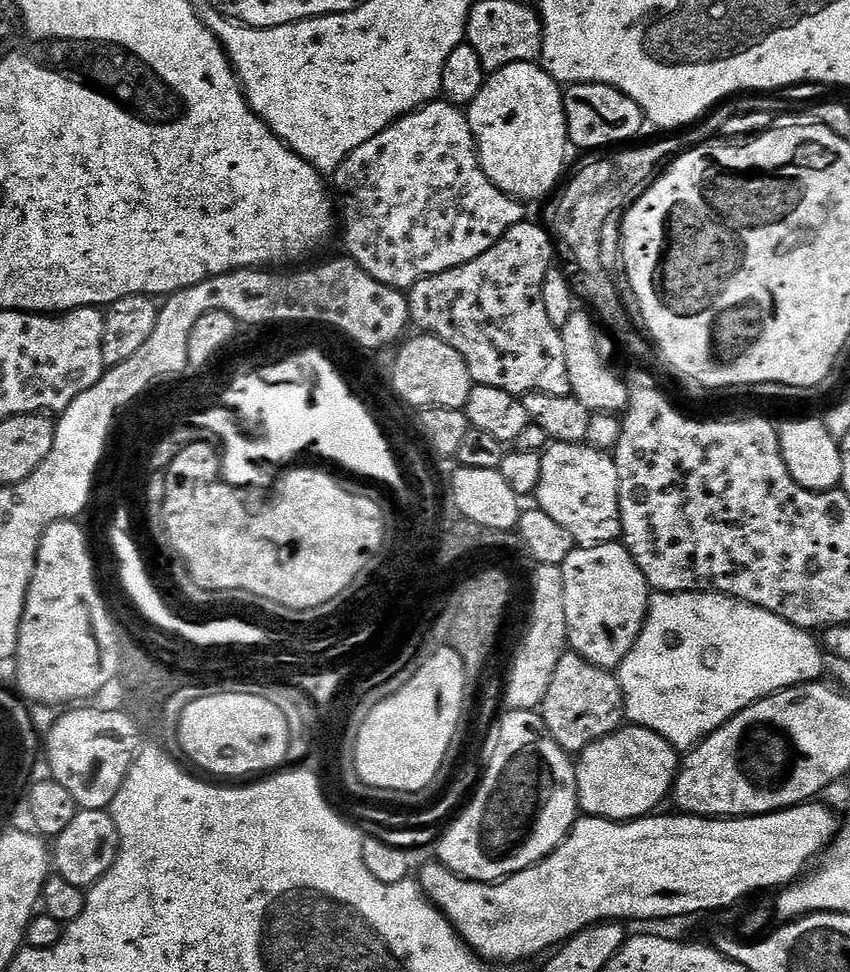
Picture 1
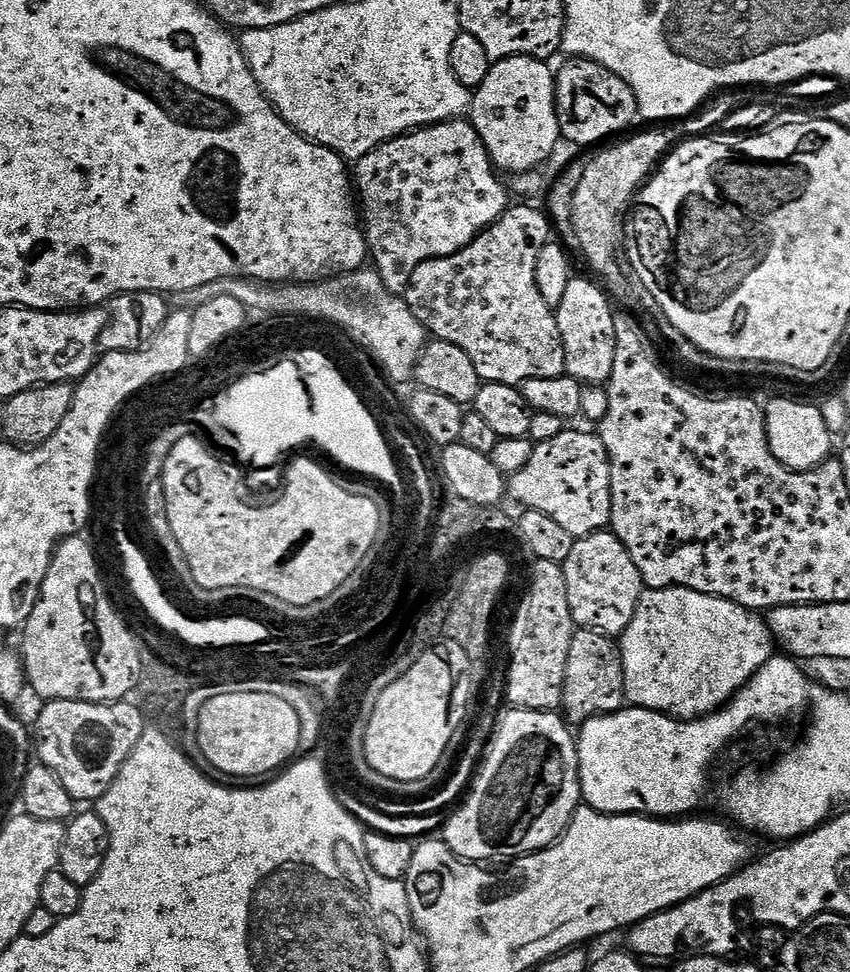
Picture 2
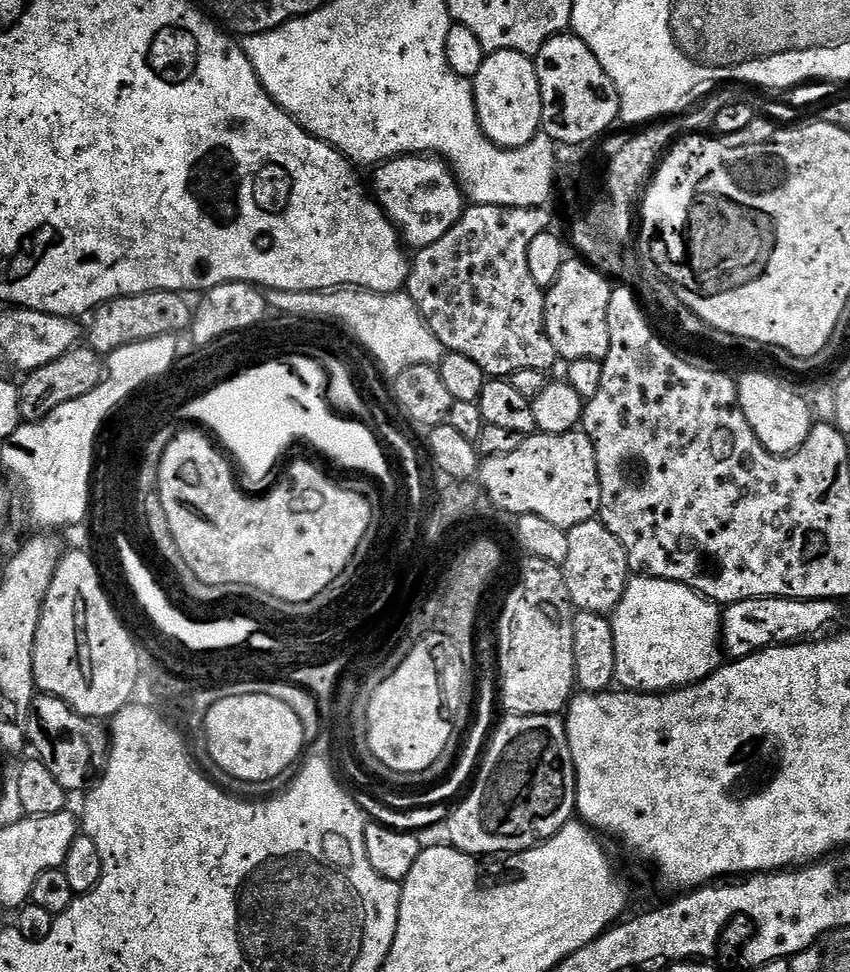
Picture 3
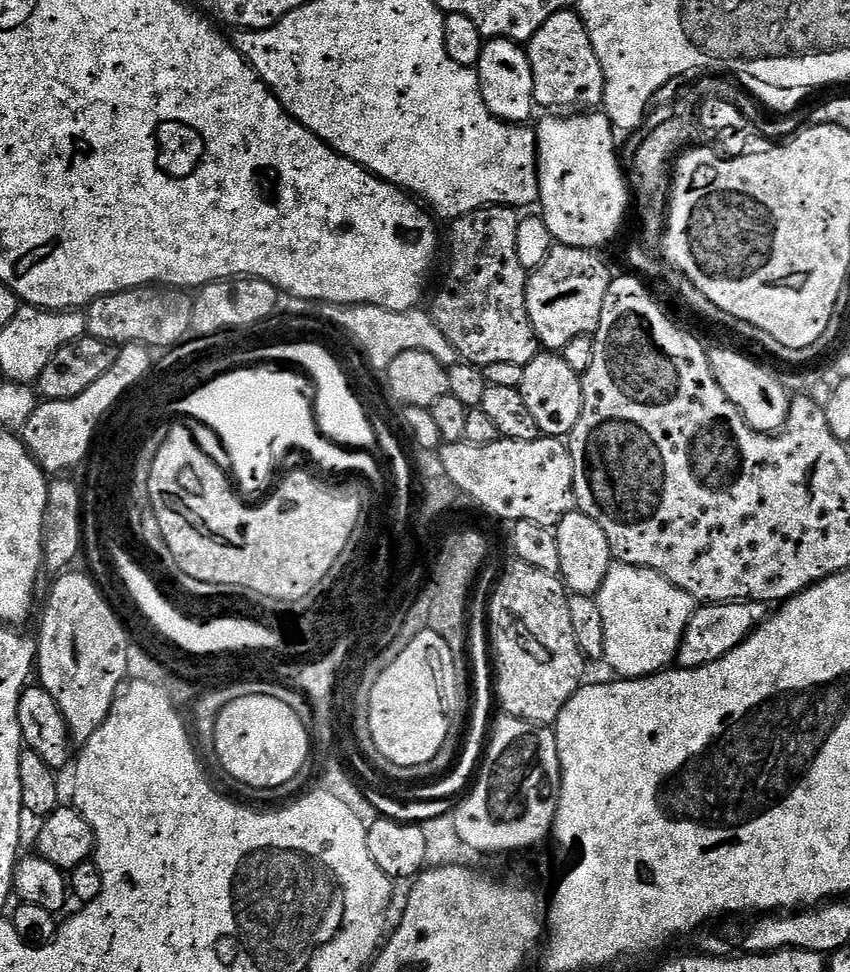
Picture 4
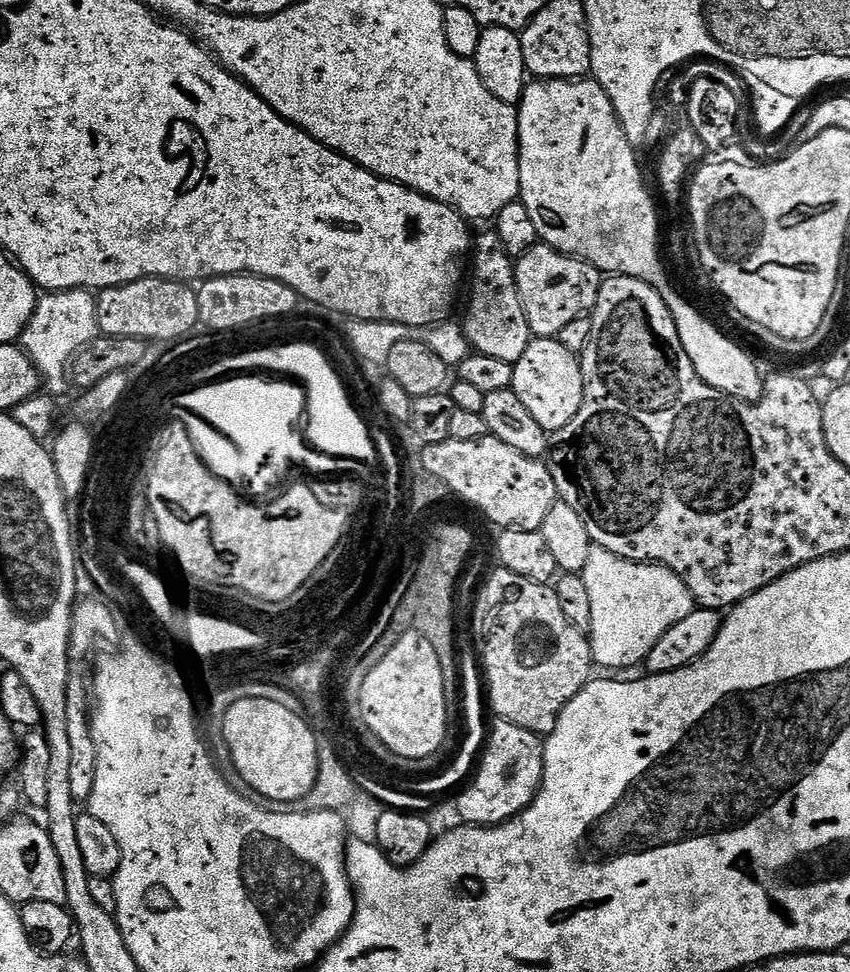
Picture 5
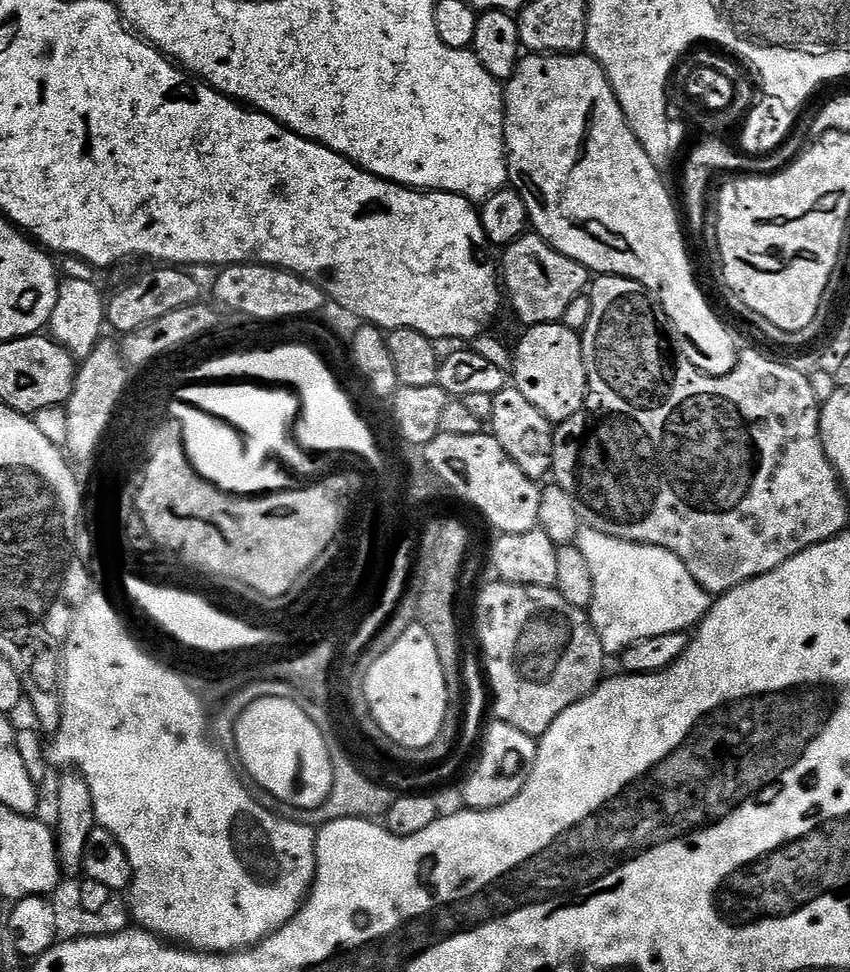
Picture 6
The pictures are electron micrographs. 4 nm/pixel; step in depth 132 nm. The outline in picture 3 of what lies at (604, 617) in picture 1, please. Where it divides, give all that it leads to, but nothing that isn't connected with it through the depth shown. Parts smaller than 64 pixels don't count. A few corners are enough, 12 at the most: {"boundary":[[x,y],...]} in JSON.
{"boundary":[[599,519],[568,529],[573,609],[611,614],[630,579]]}

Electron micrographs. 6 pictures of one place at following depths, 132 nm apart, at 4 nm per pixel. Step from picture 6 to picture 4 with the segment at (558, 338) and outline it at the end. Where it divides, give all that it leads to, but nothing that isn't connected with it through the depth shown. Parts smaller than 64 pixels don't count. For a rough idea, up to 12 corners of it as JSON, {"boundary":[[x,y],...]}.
{"boundary":[[541,351],[519,390],[543,435],[567,438],[582,418],[584,381]]}

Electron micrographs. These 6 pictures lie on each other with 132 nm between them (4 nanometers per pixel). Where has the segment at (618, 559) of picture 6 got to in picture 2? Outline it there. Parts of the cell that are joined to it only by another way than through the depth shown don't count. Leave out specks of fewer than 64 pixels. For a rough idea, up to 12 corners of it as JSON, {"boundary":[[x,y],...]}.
{"boundary":[[648,588],[618,643],[625,701],[724,707],[774,655],[759,615]]}

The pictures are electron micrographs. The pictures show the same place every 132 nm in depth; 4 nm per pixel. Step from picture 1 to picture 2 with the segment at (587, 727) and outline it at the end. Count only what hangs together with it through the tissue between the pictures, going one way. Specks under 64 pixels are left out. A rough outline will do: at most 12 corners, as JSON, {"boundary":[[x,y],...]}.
{"boundary":[[573,631],[562,715],[579,726],[625,707],[619,643]]}

